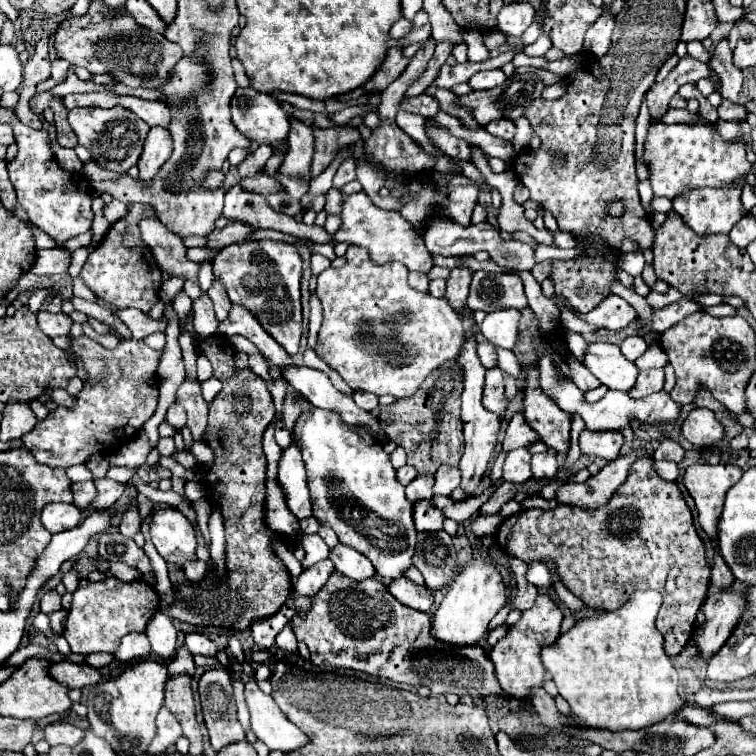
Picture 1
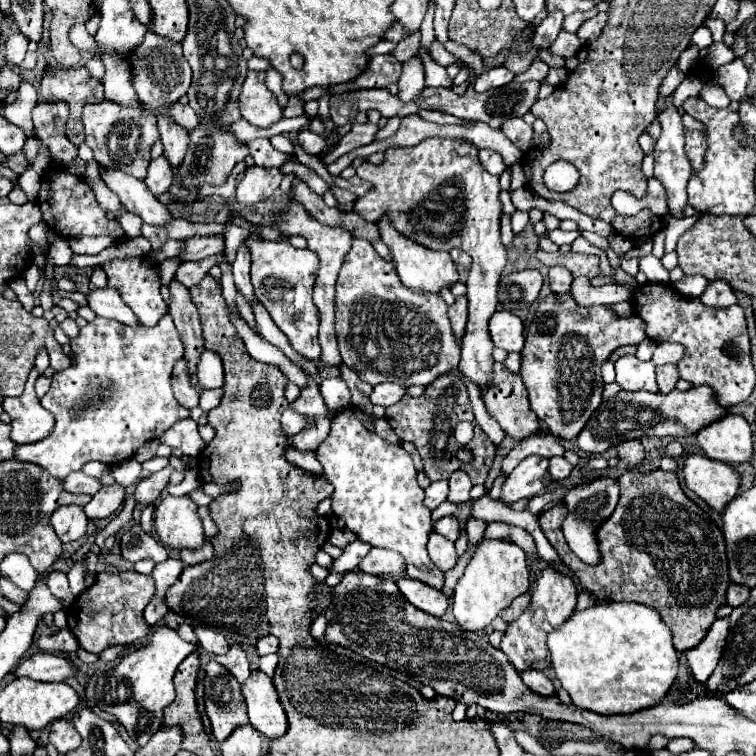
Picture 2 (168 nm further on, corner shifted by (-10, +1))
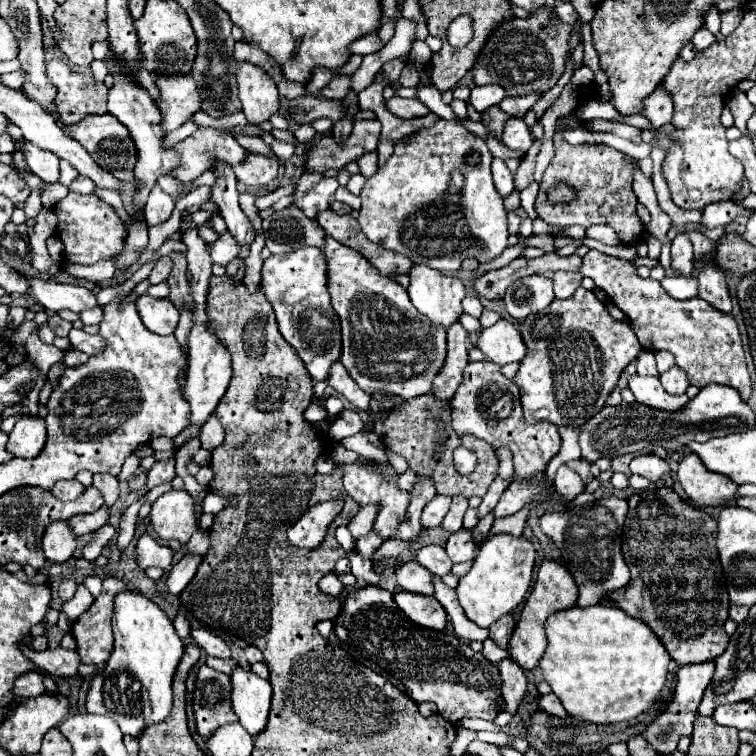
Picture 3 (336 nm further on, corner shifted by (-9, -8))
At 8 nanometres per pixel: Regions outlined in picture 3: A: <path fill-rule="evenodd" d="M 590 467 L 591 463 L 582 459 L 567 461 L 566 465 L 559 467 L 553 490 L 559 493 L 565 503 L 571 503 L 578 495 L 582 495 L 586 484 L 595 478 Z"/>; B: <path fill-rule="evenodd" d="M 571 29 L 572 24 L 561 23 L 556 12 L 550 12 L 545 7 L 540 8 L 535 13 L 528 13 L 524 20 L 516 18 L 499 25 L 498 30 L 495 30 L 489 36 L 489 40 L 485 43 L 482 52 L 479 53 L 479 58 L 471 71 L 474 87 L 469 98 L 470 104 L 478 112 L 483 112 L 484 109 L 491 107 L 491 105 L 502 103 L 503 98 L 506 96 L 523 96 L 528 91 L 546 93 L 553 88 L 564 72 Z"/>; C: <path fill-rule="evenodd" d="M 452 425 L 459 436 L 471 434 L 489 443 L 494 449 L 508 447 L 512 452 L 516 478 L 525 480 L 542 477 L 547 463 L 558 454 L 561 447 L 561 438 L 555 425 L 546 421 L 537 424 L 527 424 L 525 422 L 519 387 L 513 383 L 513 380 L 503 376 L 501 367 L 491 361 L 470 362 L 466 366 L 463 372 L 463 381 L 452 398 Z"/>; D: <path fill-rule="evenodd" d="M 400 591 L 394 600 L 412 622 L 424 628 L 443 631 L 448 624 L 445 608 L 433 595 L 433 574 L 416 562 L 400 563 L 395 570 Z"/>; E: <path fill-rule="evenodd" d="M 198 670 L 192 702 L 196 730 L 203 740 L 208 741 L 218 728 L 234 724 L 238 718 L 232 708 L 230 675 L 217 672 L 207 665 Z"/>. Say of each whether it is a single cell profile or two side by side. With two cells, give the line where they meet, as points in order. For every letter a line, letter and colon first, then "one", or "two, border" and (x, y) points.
A: two, border (565, 465), (570, 467), (585, 484)
B: two, border (474, 85), (498, 83), (505, 90), (506, 95)
C: one
D: two, border (401, 589), (416, 593), (431, 595)
E: one

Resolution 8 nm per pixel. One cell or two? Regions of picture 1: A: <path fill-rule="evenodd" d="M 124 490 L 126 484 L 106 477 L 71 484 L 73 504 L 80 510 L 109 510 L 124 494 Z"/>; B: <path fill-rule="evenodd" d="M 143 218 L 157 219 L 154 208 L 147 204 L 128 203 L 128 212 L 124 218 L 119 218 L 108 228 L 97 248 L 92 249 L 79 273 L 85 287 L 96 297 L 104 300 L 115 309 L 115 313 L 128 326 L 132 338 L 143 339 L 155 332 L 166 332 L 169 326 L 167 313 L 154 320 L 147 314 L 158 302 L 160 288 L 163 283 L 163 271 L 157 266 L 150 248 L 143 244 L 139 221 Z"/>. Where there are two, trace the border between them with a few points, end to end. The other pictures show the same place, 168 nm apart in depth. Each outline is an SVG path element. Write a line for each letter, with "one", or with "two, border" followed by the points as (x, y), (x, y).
A: two, border (93, 480), (97, 493), (87, 508)
B: two, border (115, 309), (134, 307), (146, 313)

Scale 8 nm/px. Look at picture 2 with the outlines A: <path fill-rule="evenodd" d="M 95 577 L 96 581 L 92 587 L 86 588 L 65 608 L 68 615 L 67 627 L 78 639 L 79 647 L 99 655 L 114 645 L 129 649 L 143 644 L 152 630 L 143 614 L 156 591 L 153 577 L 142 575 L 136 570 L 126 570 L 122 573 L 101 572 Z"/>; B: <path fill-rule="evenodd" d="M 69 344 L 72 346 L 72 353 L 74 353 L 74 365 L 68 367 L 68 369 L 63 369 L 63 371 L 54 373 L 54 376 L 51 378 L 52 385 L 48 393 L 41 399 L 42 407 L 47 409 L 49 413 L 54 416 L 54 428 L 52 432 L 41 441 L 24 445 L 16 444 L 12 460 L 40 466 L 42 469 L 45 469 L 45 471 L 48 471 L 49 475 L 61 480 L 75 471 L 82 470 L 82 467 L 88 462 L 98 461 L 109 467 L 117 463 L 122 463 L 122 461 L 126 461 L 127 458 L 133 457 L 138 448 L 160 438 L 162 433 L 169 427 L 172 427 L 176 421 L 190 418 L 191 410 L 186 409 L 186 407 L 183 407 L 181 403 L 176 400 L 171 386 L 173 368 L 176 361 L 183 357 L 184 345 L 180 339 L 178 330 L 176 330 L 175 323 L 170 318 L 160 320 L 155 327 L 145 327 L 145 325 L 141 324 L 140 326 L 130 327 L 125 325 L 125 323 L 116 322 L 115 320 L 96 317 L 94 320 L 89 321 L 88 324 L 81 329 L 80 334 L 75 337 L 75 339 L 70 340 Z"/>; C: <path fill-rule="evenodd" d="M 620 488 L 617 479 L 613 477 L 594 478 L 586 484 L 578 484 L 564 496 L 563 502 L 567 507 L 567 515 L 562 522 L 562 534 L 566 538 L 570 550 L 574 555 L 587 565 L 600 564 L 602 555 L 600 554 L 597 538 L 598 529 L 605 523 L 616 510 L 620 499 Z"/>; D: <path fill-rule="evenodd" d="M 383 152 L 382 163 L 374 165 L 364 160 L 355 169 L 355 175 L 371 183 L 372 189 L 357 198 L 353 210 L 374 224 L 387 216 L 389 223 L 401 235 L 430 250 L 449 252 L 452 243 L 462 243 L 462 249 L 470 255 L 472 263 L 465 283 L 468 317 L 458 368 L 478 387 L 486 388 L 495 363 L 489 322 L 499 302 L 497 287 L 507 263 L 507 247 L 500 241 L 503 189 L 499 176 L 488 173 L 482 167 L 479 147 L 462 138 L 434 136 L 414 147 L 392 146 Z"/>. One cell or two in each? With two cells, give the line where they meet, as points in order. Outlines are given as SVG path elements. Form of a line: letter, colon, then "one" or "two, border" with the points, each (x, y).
A: one
B: one
C: one
D: one

